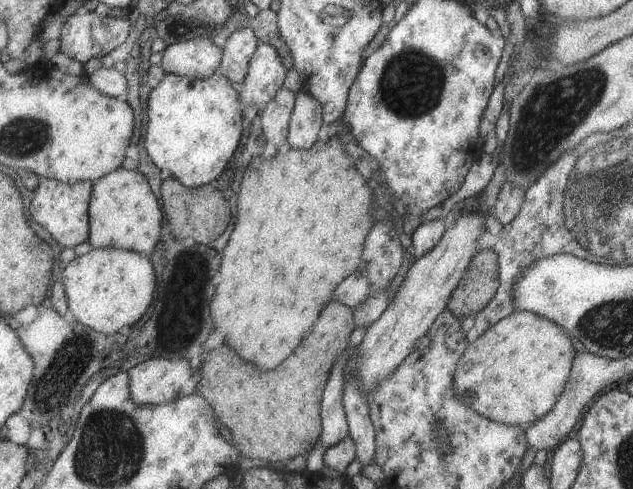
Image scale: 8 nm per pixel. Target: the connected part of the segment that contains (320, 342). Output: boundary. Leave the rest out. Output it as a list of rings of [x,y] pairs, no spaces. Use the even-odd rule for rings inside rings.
[[[332,301],[322,311],[310,335],[304,343],[286,359],[284,365],[276,367],[274,371],[264,371],[254,363],[242,359],[230,345],[222,345],[214,349],[202,362],[200,371],[203,373],[197,393],[202,394],[216,407],[219,419],[222,419],[234,433],[234,443],[240,448],[243,455],[261,460],[287,462],[297,455],[314,449],[318,445],[318,437],[323,432],[323,417],[321,403],[329,377],[332,374],[334,363],[342,355],[349,344],[349,335],[355,328],[353,311],[341,301]]]

